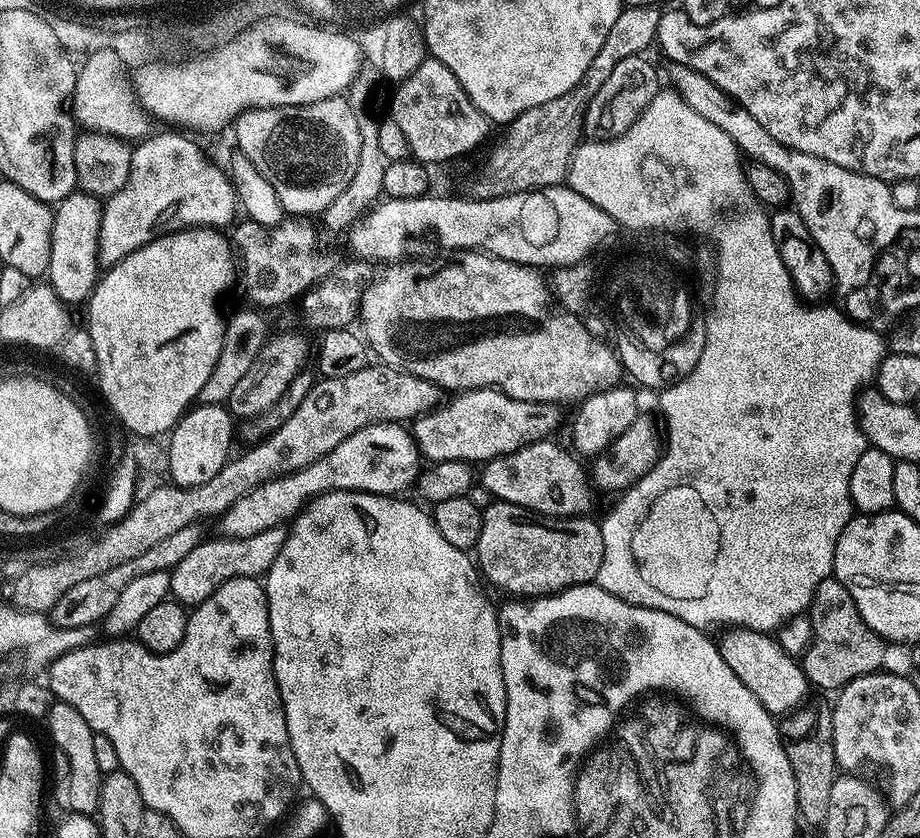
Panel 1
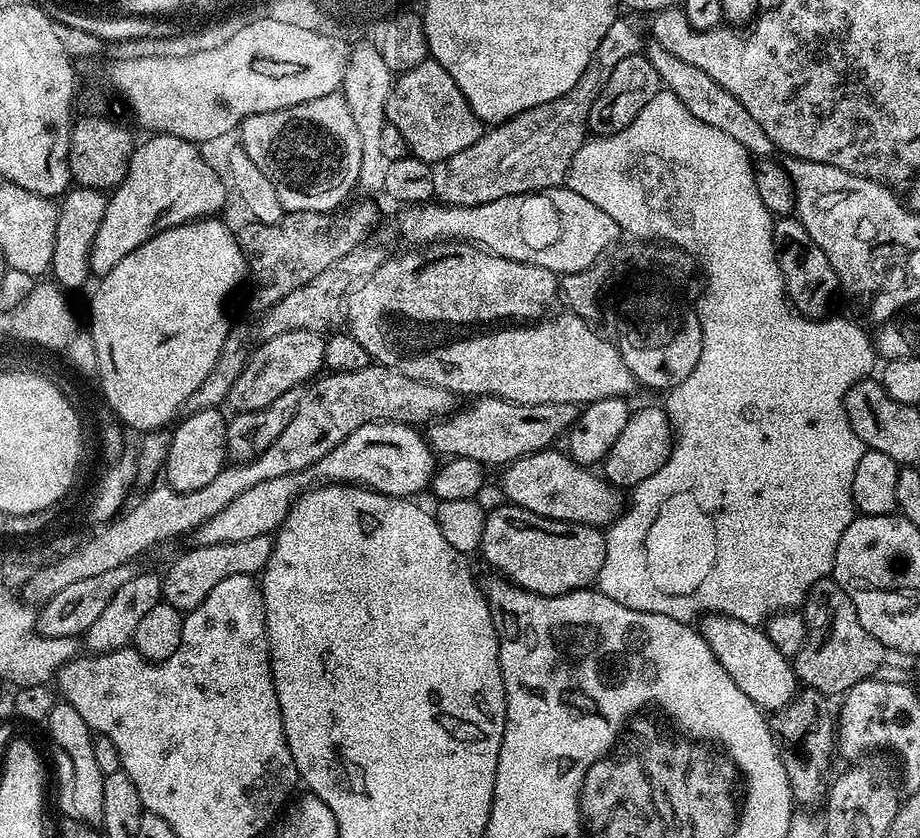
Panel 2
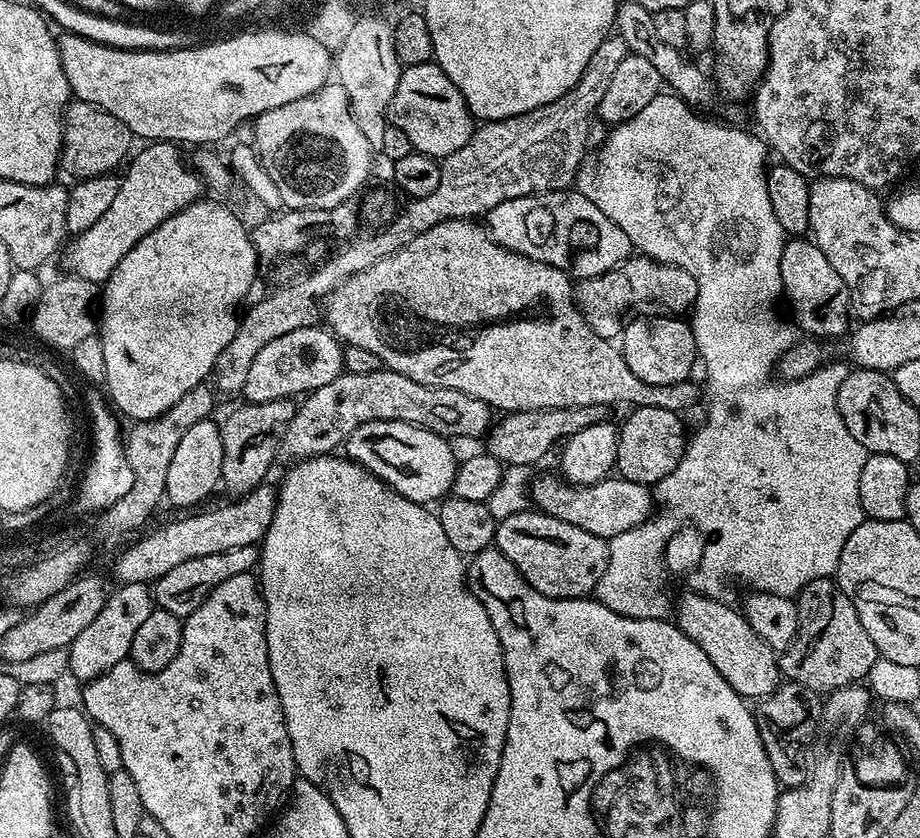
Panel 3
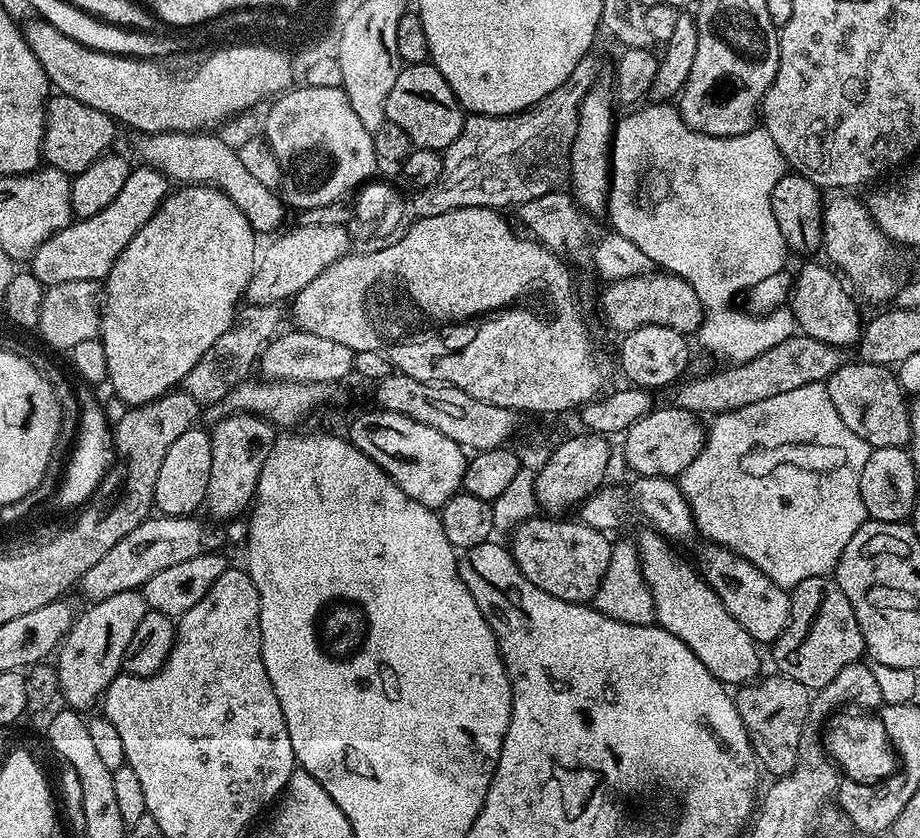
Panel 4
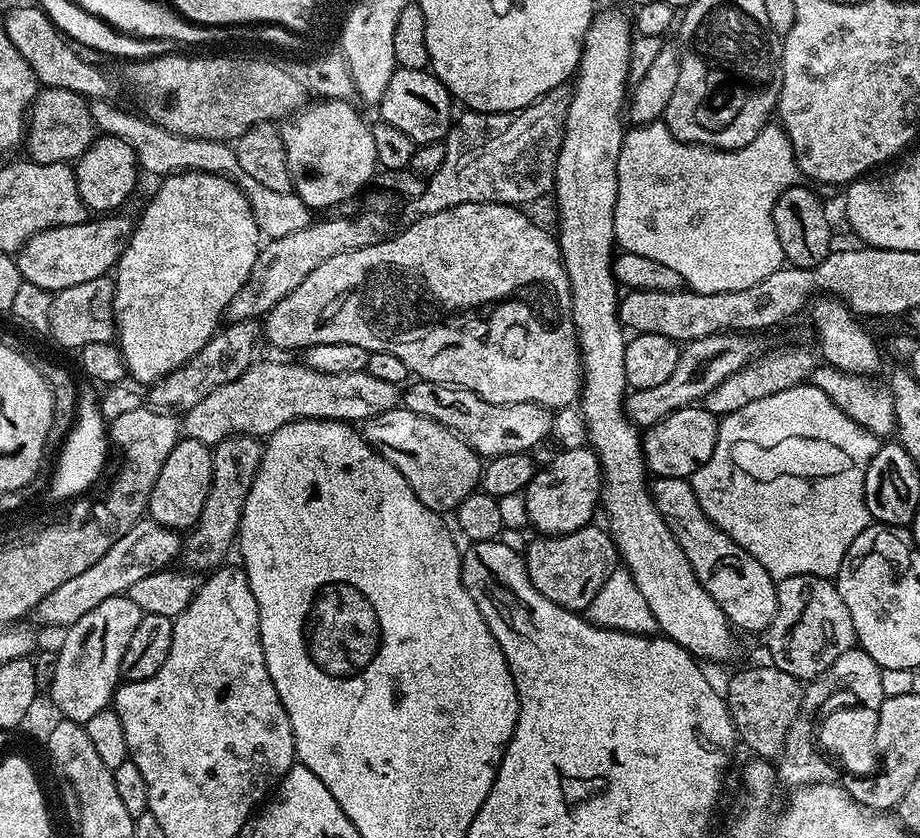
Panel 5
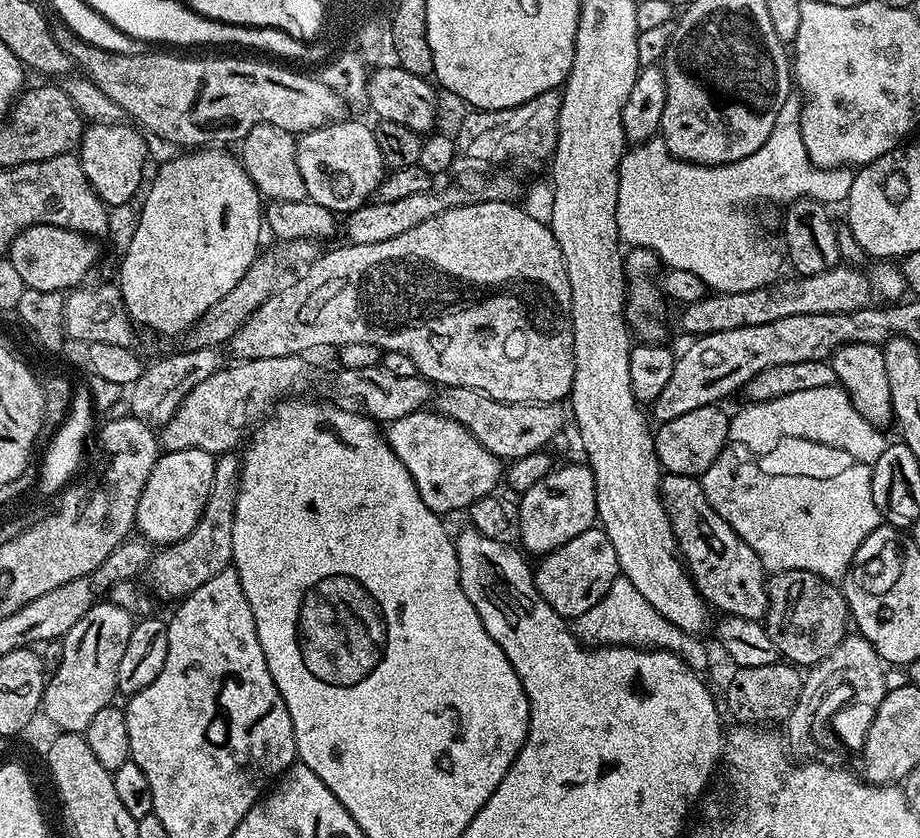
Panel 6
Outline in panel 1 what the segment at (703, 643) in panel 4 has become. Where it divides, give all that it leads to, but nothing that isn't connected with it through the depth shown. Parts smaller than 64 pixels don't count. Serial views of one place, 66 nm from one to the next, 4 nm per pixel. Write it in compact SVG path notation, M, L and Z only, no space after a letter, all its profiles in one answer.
M748 629L725 632L728 633L718 640L720 653L726 666L730 666L734 674L738 674L742 686L746 686L746 690L750 690L750 694L754 694L754 698L758 698L758 702L762 702L762 706L772 713L773 717L784 718L796 712L805 703L803 700L807 698L808 692L810 693L810 685L804 675L801 661L786 654L779 639L773 638L769 633Z

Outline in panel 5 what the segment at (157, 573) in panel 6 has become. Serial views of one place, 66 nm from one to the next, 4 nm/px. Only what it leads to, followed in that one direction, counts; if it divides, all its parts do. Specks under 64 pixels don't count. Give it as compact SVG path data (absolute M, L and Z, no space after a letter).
M227 436L212 448L212 481L202 506L200 519L187 533L182 544L183 567L196 574L215 570L225 563L228 551L233 551L234 541L240 531L240 514L246 494L260 465L262 444L255 436Z

